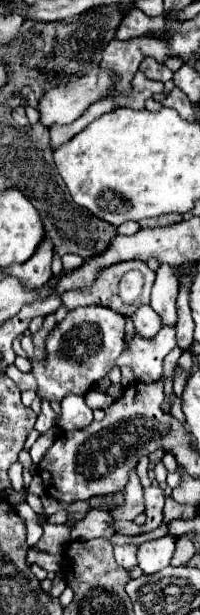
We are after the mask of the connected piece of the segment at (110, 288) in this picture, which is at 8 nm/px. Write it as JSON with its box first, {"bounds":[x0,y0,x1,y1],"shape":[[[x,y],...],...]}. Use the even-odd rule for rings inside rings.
{"bounds":[61,261,156,317],"shape":[[[127,261],[127,263],[117,263],[115,267],[107,267],[107,271],[101,271],[99,279],[91,287],[83,287],[83,291],[69,291],[61,299],[63,305],[69,309],[75,309],[81,305],[103,305],[125,317],[133,315],[137,311],[137,305],[125,305],[117,297],[117,285],[119,285],[121,273],[125,273],[129,269],[139,269],[145,275],[145,287],[143,287],[143,295],[141,295],[139,303],[149,305],[156,274],[149,269],[146,263],[141,263],[141,261]]]}

